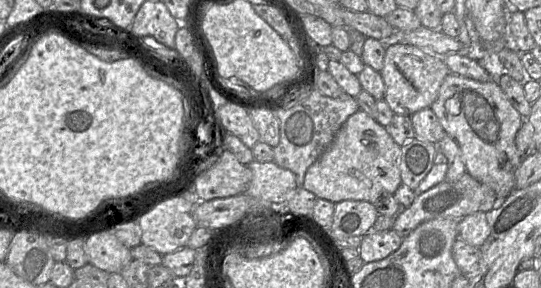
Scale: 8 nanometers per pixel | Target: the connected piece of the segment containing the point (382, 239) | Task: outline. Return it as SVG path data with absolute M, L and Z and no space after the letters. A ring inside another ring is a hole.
M392 229L383 232L369 232L362 237L359 257L364 263L382 260L401 246L403 238Z

